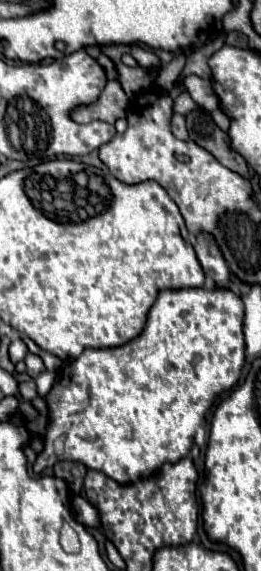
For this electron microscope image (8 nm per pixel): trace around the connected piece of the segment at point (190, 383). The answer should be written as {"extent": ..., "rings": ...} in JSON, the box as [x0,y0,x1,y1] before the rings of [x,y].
{"extent":[33,288,245,484],"rings":[[[179,288],[179,290],[161,290],[155,304],[151,306],[147,324],[143,328],[143,332],[133,338],[131,342],[123,344],[123,346],[115,346],[115,348],[87,348],[77,360],[73,360],[71,364],[67,364],[61,372],[59,372],[59,384],[51,390],[51,394],[47,396],[47,404],[51,410],[51,424],[47,428],[47,436],[45,436],[45,450],[43,454],[37,456],[37,462],[33,466],[35,472],[41,472],[43,468],[53,466],[59,456],[57,456],[57,442],[61,442],[61,460],[73,460],[73,462],[83,462],[87,468],[93,470],[101,470],[103,474],[107,474],[109,478],[127,484],[131,480],[137,480],[139,476],[149,476],[153,474],[163,462],[177,462],[179,458],[189,454],[189,448],[193,444],[193,436],[197,432],[197,426],[201,422],[201,416],[209,410],[211,402],[215,400],[215,396],[223,390],[229,390],[241,376],[241,368],[245,362],[245,336],[243,336],[243,302],[241,298],[231,290],[231,288]]]}

